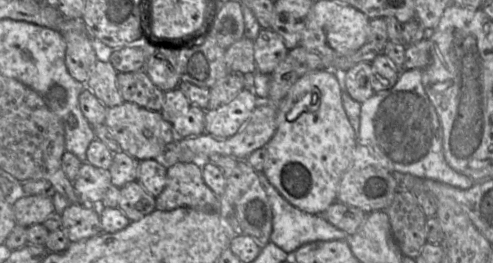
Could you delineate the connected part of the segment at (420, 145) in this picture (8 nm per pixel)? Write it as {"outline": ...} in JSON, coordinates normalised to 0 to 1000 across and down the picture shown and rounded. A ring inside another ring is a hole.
{"outline":[[[850,259],[815,266],[803,319],[795,335],[761,354],[732,395],[726,544],[742,555],[757,593],[795,654],[834,662],[933,719],[949,719],[959,707],[963,688],[915,639],[903,608],[895,479],[880,407],[858,331],[856,270],[858,262]]]}

